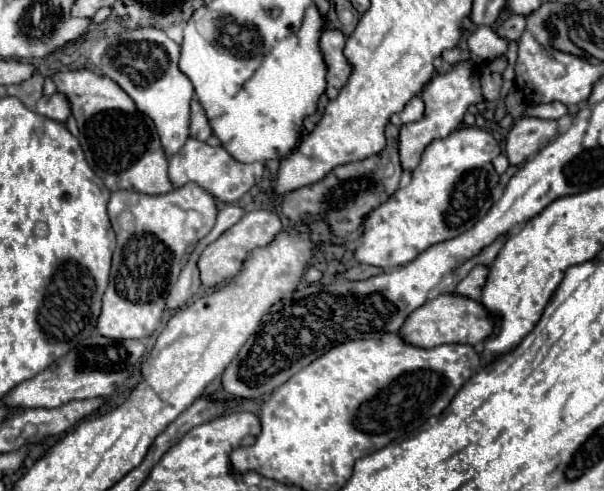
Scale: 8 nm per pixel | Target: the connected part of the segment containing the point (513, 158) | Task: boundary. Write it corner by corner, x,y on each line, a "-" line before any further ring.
521,117
509,131
505,153
511,165
521,165
537,151
541,151
551,137
555,137
557,121
549,119
535,119
535,117

